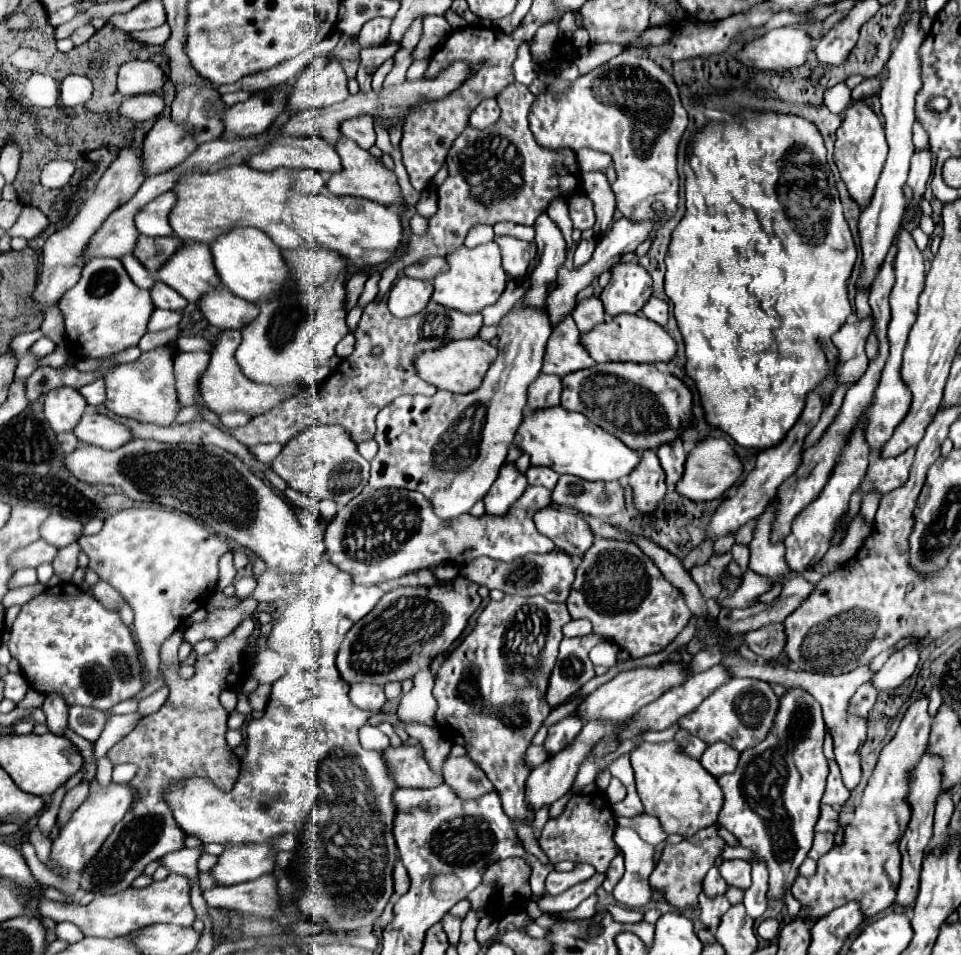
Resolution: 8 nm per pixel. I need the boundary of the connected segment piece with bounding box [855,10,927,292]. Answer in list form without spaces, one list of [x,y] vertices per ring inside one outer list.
[[[923,10],[909,12],[909,18],[905,20],[901,28],[901,38],[895,42],[891,58],[887,62],[887,78],[881,86],[881,110],[885,116],[885,134],[889,144],[889,156],[885,162],[885,168],[881,172],[881,178],[875,186],[875,192],[871,196],[871,202],[859,216],[859,236],[861,236],[861,254],[863,254],[863,272],[855,284],[857,290],[871,290],[871,282],[875,280],[875,274],[879,272],[879,266],[885,262],[887,250],[891,248],[895,234],[899,232],[903,212],[905,212],[905,196],[903,186],[907,182],[909,174],[909,160],[915,152],[915,146],[911,142],[911,126],[915,122],[915,96],[921,82],[921,58],[919,58],[919,46],[923,38],[927,38],[927,32],[921,28],[921,18],[925,16]]]

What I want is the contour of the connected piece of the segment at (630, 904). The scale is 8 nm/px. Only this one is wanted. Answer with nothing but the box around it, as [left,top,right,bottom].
[613,828,655,908]

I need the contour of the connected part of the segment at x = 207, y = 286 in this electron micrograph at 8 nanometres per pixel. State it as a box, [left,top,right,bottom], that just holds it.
[157,242,221,304]

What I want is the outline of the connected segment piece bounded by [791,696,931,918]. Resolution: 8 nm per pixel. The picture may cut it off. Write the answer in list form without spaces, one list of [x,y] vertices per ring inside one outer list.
[[[929,696],[913,700],[907,708],[897,734],[881,750],[877,768],[869,778],[861,804],[855,808],[855,818],[843,832],[843,842],[835,844],[827,854],[817,860],[813,876],[795,878],[791,892],[805,908],[807,918],[823,918],[833,908],[843,906],[849,900],[859,900],[867,918],[877,916],[895,902],[899,878],[901,878],[901,854],[899,840],[907,828],[911,808],[907,804],[907,774],[917,766],[923,750],[927,750],[931,734]]]

